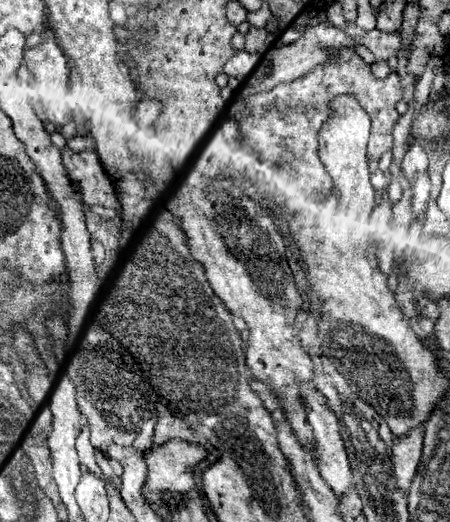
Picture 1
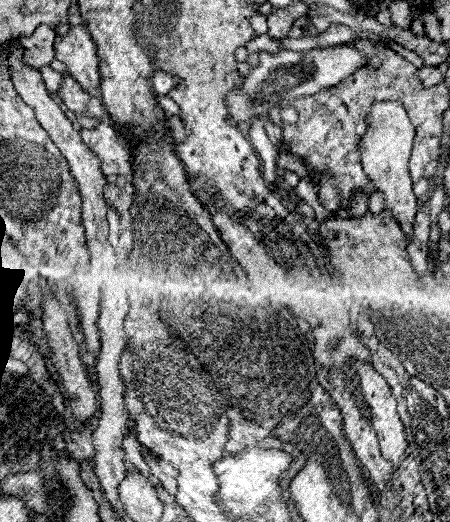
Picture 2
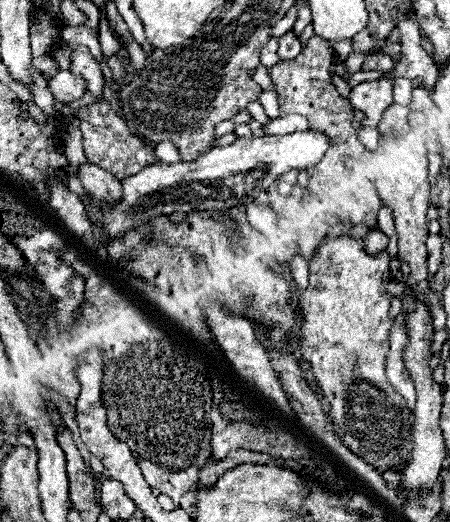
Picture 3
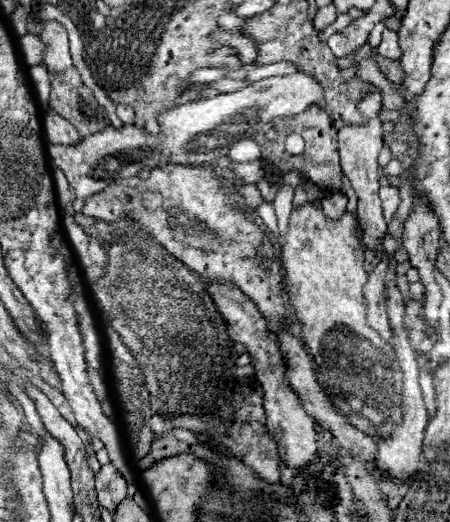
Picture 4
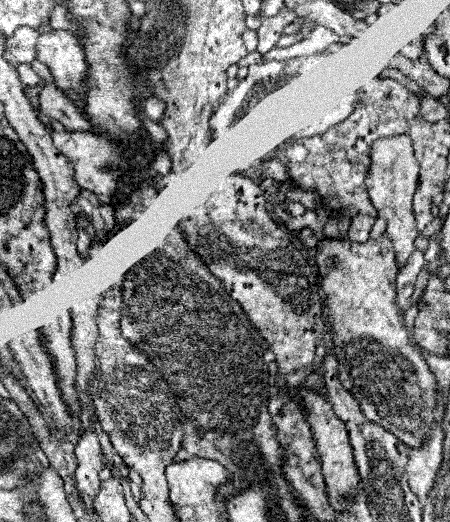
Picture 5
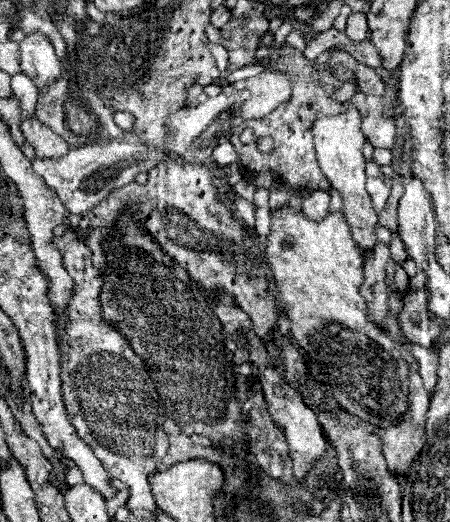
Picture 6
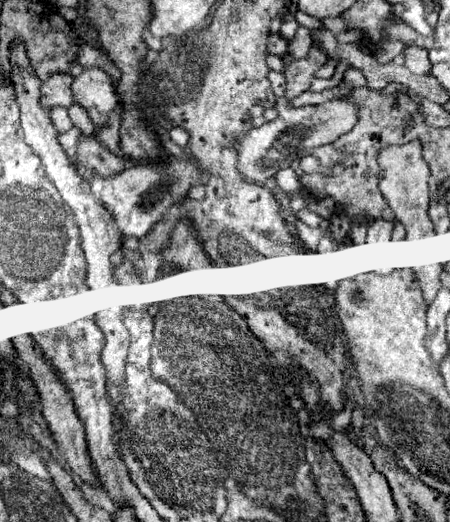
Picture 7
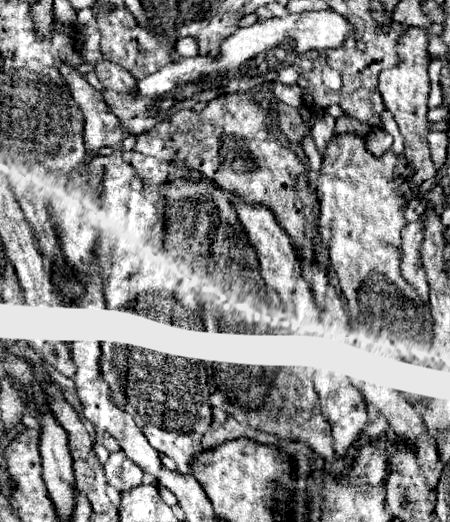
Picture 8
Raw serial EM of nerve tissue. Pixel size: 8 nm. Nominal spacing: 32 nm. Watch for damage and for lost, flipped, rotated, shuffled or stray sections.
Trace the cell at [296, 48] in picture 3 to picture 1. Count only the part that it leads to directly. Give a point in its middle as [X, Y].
[236, 13]

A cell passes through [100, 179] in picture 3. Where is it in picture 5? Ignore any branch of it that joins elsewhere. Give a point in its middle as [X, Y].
[54, 105]

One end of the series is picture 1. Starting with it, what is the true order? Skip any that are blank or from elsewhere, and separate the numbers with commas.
1, 2, 5, 7, 6, 4, 8, 3

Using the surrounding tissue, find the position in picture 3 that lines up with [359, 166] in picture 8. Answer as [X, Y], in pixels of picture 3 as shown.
[351, 273]

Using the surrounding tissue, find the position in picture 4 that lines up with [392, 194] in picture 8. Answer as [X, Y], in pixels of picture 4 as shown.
[349, 250]

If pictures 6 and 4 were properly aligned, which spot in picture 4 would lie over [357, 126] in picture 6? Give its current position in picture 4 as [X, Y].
[378, 138]

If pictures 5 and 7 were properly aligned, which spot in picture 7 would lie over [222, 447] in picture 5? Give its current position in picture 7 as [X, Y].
[268, 506]

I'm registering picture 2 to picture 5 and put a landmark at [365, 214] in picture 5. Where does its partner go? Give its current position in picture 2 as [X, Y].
[360, 183]

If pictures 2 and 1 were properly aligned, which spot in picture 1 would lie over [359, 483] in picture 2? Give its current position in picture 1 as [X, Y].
[289, 500]

